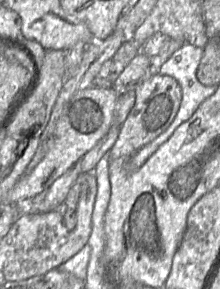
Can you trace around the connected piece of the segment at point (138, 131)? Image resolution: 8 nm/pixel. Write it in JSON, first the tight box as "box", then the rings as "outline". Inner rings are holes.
{"box":[109,73,182,159],"outline":[[[160,73],[145,77],[135,88],[136,99],[126,120],[120,127],[119,135],[109,151],[109,159],[131,157],[163,133],[174,120],[182,99],[182,90],[171,76]]]}

